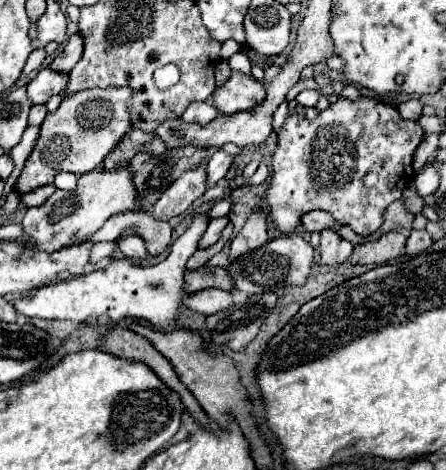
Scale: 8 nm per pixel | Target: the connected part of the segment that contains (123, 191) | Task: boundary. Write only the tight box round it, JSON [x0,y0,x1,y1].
[24,164,140,252]

